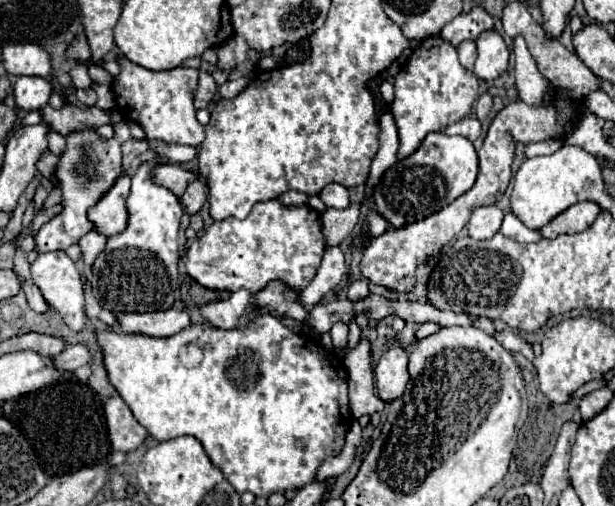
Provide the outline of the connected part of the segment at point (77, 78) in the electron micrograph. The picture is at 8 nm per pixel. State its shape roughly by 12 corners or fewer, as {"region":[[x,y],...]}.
{"region":[[72,67],[70,77],[76,87],[92,87],[86,67]]}

